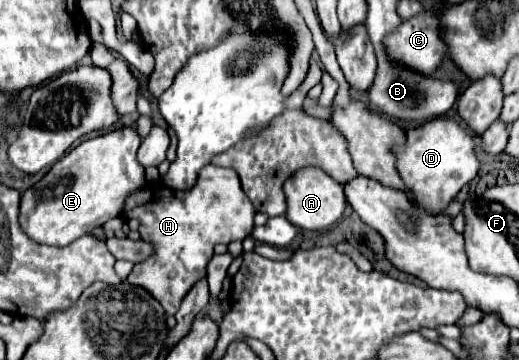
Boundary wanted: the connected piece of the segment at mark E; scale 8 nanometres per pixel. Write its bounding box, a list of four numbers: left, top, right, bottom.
[20,128,144,246]

